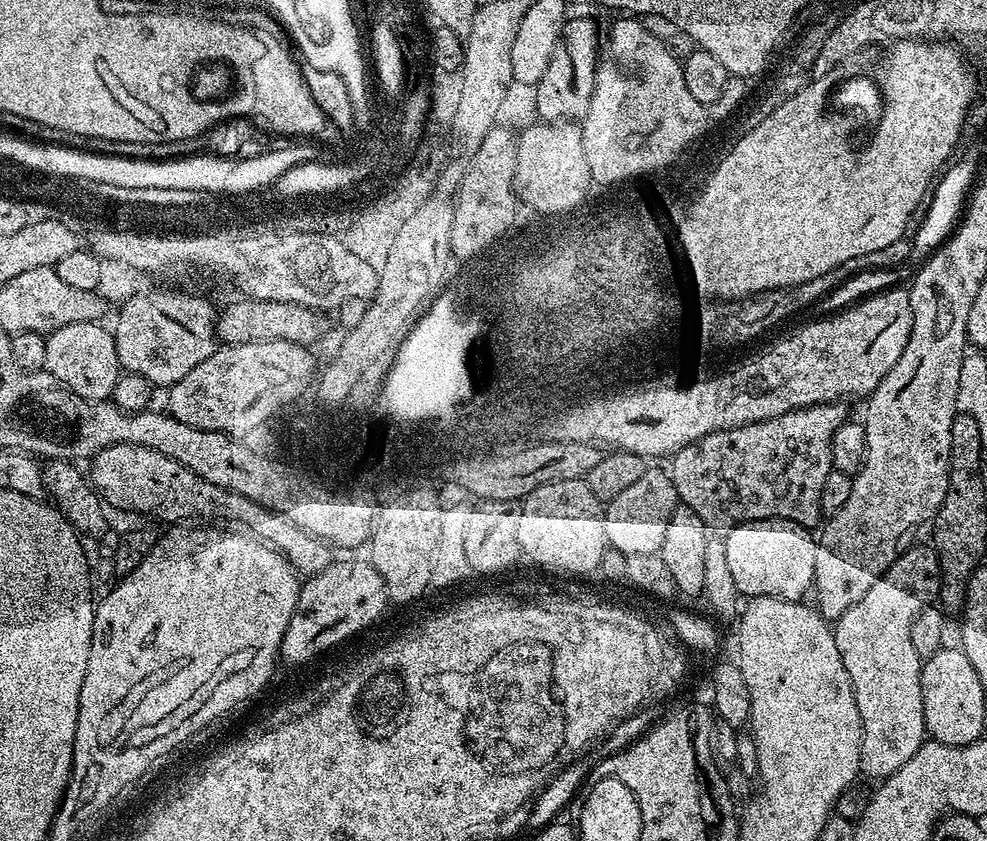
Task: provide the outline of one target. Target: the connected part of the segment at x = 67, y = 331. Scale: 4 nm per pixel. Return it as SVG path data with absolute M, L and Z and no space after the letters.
M78 322L47 333L44 368L54 374L62 386L74 390L78 398L108 400L114 390L114 382L118 382L122 375L115 335L109 329L107 332L104 326L100 322Z

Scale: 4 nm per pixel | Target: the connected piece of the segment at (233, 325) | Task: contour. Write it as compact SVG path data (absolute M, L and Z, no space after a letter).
M236 299L240 300L226 305L224 312L222 308L215 323L216 335L221 345L285 340L286 342L312 346L324 328L323 322L320 321L321 313L314 308L287 304L286 302L270 302L269 300Z

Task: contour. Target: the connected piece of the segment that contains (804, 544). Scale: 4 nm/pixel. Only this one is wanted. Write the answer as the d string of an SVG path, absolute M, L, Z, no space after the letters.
M758 520L740 522L735 528L727 529L723 537L726 546L727 565L741 597L769 596L783 600L803 601L809 595L816 579L816 545L817 537L801 524L791 524L789 520Z

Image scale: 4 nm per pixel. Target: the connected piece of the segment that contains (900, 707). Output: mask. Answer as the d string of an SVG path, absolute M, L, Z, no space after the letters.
M912 548L901 551L895 562L890 565L870 586L869 592L846 614L835 621L836 645L838 654L842 654L842 662L846 666L846 674L852 679L854 698L858 702L858 714L862 718L862 750L860 751L860 770L866 777L883 778L894 774L898 766L910 762L916 751L924 745L926 729L924 727L924 711L922 710L922 682L920 681L920 665L922 663L918 650L914 650L912 627L914 618L929 607L940 595L940 560L936 557L936 549Z

